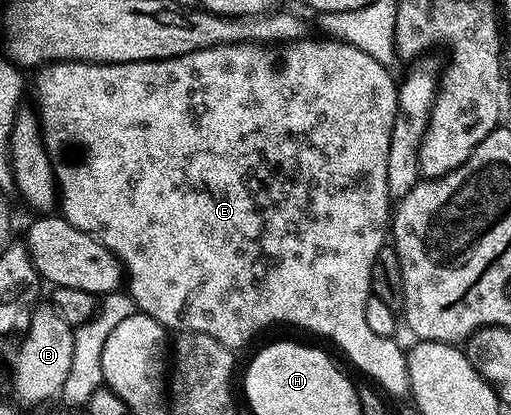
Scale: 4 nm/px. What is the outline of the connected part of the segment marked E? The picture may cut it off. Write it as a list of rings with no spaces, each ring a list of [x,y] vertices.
[[[303,38],[303,39],[300,39],[300,40],[293,40],[293,41],[292,41],[292,42],[291,42],[291,44],[287,44],[287,45],[285,45],[285,47],[283,47],[283,48],[281,48],[281,47],[278,47],[278,46],[267,46],[267,45],[264,45],[264,44],[221,44],[221,45],[220,45],[220,46],[216,46],[216,47],[215,47],[215,48],[201,48],[201,49],[200,49],[200,50],[196,50],[196,51],[195,51],[195,52],[193,52],[193,53],[192,53],[192,54],[184,54],[184,55],[183,55],[183,56],[174,56],[174,57],[172,57],[172,59],[170,59],[170,60],[141,60],[141,61],[140,61],[140,62],[128,62],[128,63],[127,63],[127,64],[85,64],[85,62],[83,62],[83,60],[63,60],[63,61],[61,61],[61,62],[51,62],[51,63],[49,63],[49,64],[47,64],[47,65],[45,65],[45,66],[42,66],[42,67],[39,67],[39,68],[38,68],[38,69],[37,69],[37,72],[36,72],[36,75],[38,75],[38,77],[36,77],[36,78],[35,78],[35,80],[34,80],[34,96],[35,96],[35,98],[36,98],[36,99],[38,99],[38,108],[37,108],[37,107],[36,107],[36,112],[37,112],[37,115],[38,115],[38,116],[39,116],[39,117],[40,117],[40,121],[41,121],[41,131],[42,131],[42,141],[43,141],[43,143],[44,143],[44,144],[45,144],[45,145],[46,145],[46,152],[47,152],[47,153],[48,153],[48,154],[49,154],[49,155],[50,155],[50,160],[51,160],[51,162],[52,162],[52,164],[53,164],[53,166],[54,166],[54,179],[55,179],[55,180],[56,180],[56,181],[57,181],[57,191],[58,191],[58,192],[59,192],[59,193],[60,193],[60,212],[61,212],[61,215],[63,215],[63,216],[65,216],[65,217],[66,217],[66,220],[67,220],[67,221],[68,221],[68,222],[72,222],[72,226],[76,226],[76,227],[77,227],[77,228],[79,228],[79,229],[80,229],[80,230],[84,230],[84,231],[85,231],[85,232],[90,232],[90,233],[92,233],[92,234],[93,234],[93,235],[94,235],[94,237],[95,237],[95,238],[96,238],[96,239],[98,239],[98,240],[99,240],[99,241],[100,241],[100,242],[101,242],[101,244],[103,244],[103,245],[104,245],[104,246],[108,246],[108,250],[109,250],[109,251],[110,251],[110,252],[115,252],[115,254],[116,254],[116,255],[117,255],[117,256],[118,256],[118,260],[119,260],[119,262],[120,262],[120,263],[122,263],[122,267],[123,267],[123,269],[124,269],[124,284],[125,284],[125,287],[126,287],[126,288],[127,288],[127,289],[128,289],[128,291],[129,291],[129,294],[130,294],[130,296],[131,296],[131,298],[132,298],[132,299],[133,299],[133,300],[134,300],[134,307],[135,307],[135,309],[137,309],[137,311],[140,311],[140,312],[142,312],[142,313],[144,313],[144,315],[145,315],[145,316],[150,316],[150,317],[152,317],[152,319],[154,319],[154,320],[155,320],[155,321],[156,321],[156,322],[160,322],[160,323],[161,323],[161,324],[162,324],[162,327],[163,327],[163,328],[165,328],[165,329],[167,329],[167,330],[173,330],[173,328],[175,328],[175,330],[176,330],[176,331],[175,331],[175,333],[178,333],[178,334],[181,334],[181,333],[186,333],[186,332],[199,332],[199,333],[200,333],[200,334],[206,334],[206,335],[211,335],[211,336],[212,336],[212,338],[214,338],[214,339],[215,339],[215,340],[216,340],[216,341],[217,341],[217,342],[220,342],[220,343],[223,343],[223,344],[224,344],[224,346],[225,346],[225,347],[226,347],[226,348],[229,348],[229,349],[231,349],[231,350],[238,350],[238,347],[240,347],[240,346],[241,346],[241,344],[246,344],[246,343],[248,343],[248,342],[249,342],[249,340],[250,340],[250,339],[252,339],[252,338],[253,338],[253,336],[254,336],[254,335],[256,335],[256,334],[257,334],[257,332],[258,332],[258,331],[260,331],[260,330],[261,330],[261,328],[266,328],[266,327],[268,327],[268,326],[269,326],[269,324],[295,324],[295,326],[296,326],[296,327],[298,327],[298,328],[307,328],[307,330],[308,330],[308,331],[310,331],[310,332],[315,332],[315,334],[316,334],[316,335],[318,335],[318,336],[327,336],[327,338],[328,338],[328,339],[330,339],[330,340],[331,340],[331,342],[332,342],[332,343],[334,343],[334,344],[335,344],[335,346],[336,346],[336,347],[338,347],[338,348],[339,348],[339,350],[340,350],[340,351],[342,351],[342,352],[343,352],[343,354],[344,354],[344,355],[346,355],[346,356],[347,356],[347,358],[348,358],[348,359],[350,359],[350,360],[351,360],[351,362],[352,362],[352,363],[354,363],[354,364],[355,364],[355,366],[356,366],[356,367],[358,367],[358,368],[359,368],[359,370],[360,370],[360,371],[362,371],[362,372],[363,372],[363,374],[364,374],[364,375],[366,375],[366,376],[371,376],[371,378],[372,378],[372,379],[374,379],[374,380],[375,380],[375,382],[374,382],[374,381],[373,381],[373,383],[374,383],[374,384],[375,384],[375,385],[377,385],[377,387],[378,387],[378,388],[379,388],[379,389],[381,389],[381,391],[382,391],[382,392],[383,392],[383,393],[386,393],[386,392],[391,392],[391,394],[392,394],[392,395],[394,395],[394,396],[404,396],[404,398],[406,398],[406,397],[409,397],[409,396],[410,396],[410,379],[409,379],[409,378],[408,378],[408,366],[407,366],[407,365],[406,365],[406,357],[407,357],[407,353],[406,353],[406,352],[405,352],[405,351],[404,351],[404,348],[403,348],[403,352],[402,352],[402,348],[401,348],[401,346],[400,346],[400,345],[398,345],[398,344],[397,344],[397,342],[398,342],[398,340],[397,340],[397,339],[394,339],[394,338],[388,338],[388,337],[381,337],[381,336],[380,336],[380,335],[378,335],[378,334],[376,334],[376,333],[375,333],[375,331],[373,331],[373,330],[372,330],[372,329],[371,329],[371,327],[369,327],[369,326],[368,326],[368,323],[367,323],[367,315],[366,315],[366,314],[365,314],[365,306],[366,306],[366,305],[368,305],[368,300],[369,300],[369,298],[370,298],[370,296],[371,296],[371,295],[372,295],[372,293],[371,293],[371,288],[370,288],[370,275],[371,275],[371,274],[372,274],[372,266],[373,266],[373,260],[374,260],[374,259],[375,259],[375,258],[376,258],[376,256],[377,256],[377,252],[378,252],[378,251],[380,251],[380,250],[381,250],[381,248],[382,248],[382,246],[383,246],[383,245],[385,245],[385,244],[386,244],[386,243],[387,243],[387,240],[388,240],[388,225],[389,225],[389,224],[390,224],[390,223],[391,223],[391,220],[392,220],[392,197],[391,197],[391,194],[390,194],[390,191],[389,191],[389,190],[388,190],[388,150],[389,150],[389,149],[390,149],[390,143],[391,143],[391,142],[392,142],[392,126],[393,126],[393,125],[394,125],[394,119],[395,119],[395,118],[397,118],[397,117],[398,117],[398,115],[400,115],[400,113],[399,113],[399,110],[398,110],[398,84],[397,84],[397,83],[396,83],[396,80],[393,80],[393,78],[392,78],[392,77],[390,77],[390,75],[392,75],[392,72],[391,72],[391,69],[388,69],[388,68],[386,68],[386,67],[384,67],[384,65],[383,65],[383,64],[381,64],[381,63],[380,63],[380,62],[376,62],[376,58],[372,58],[372,57],[371,57],[371,56],[369,56],[369,55],[368,55],[368,54],[364,54],[364,50],[356,50],[356,46],[352,46],[352,45],[351,45],[351,44],[345,44],[345,43],[344,43],[344,42],[340,42],[340,41],[339,41],[339,40],[331,40],[331,39],[329,39],[329,38],[322,38],[322,39],[323,39],[323,40],[310,40],[310,39],[311,39],[311,38]]]

